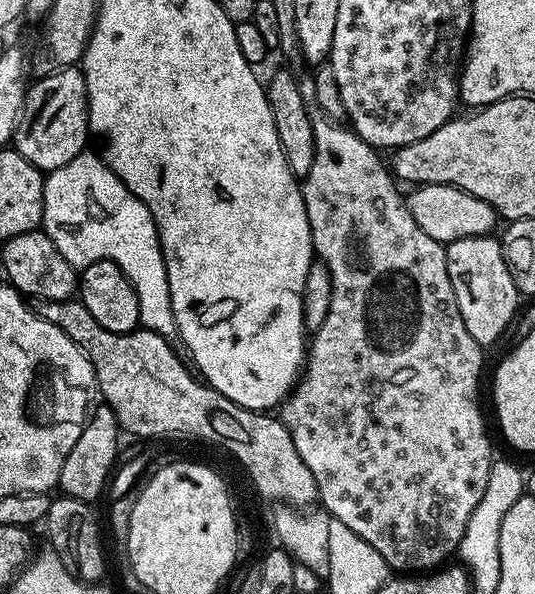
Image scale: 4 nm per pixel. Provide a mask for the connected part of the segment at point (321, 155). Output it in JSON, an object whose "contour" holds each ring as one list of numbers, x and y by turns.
{"contour":[[312,76,300,78,299,91,303,95,303,103,309,109,311,132,315,135,315,160,311,162,311,171,307,171,303,178,301,194,307,207,316,260,322,261,331,275,331,307,327,311,327,319,323,319,323,327,316,329,308,342,303,372,293,386,293,392,281,402,279,416,291,435,291,443,295,443,295,451,299,451,299,459,303,459,303,463,307,463,307,471,315,475,320,508,332,520,343,523,343,527,351,527,351,531,355,531,359,539,371,543,371,547,375,547,375,551,383,555,390,570,433,571,444,566,449,556,452,558,456,554,467,527,467,519,471,519,471,511,475,511,475,507,479,507,479,499,483,499,487,475,495,460,493,445,485,430,485,417,477,402,483,349,475,343,475,339,471,339,467,327,463,327,463,315,459,315,459,303,455,303,451,275,447,275,445,245,431,239,431,235,424,233,423,227,419,227,419,223,411,219,406,198,403,193,401,197,400,191,396,189,398,186,395,178,382,154,359,139,359,135,348,124,328,117,322,109,317,108]]}

